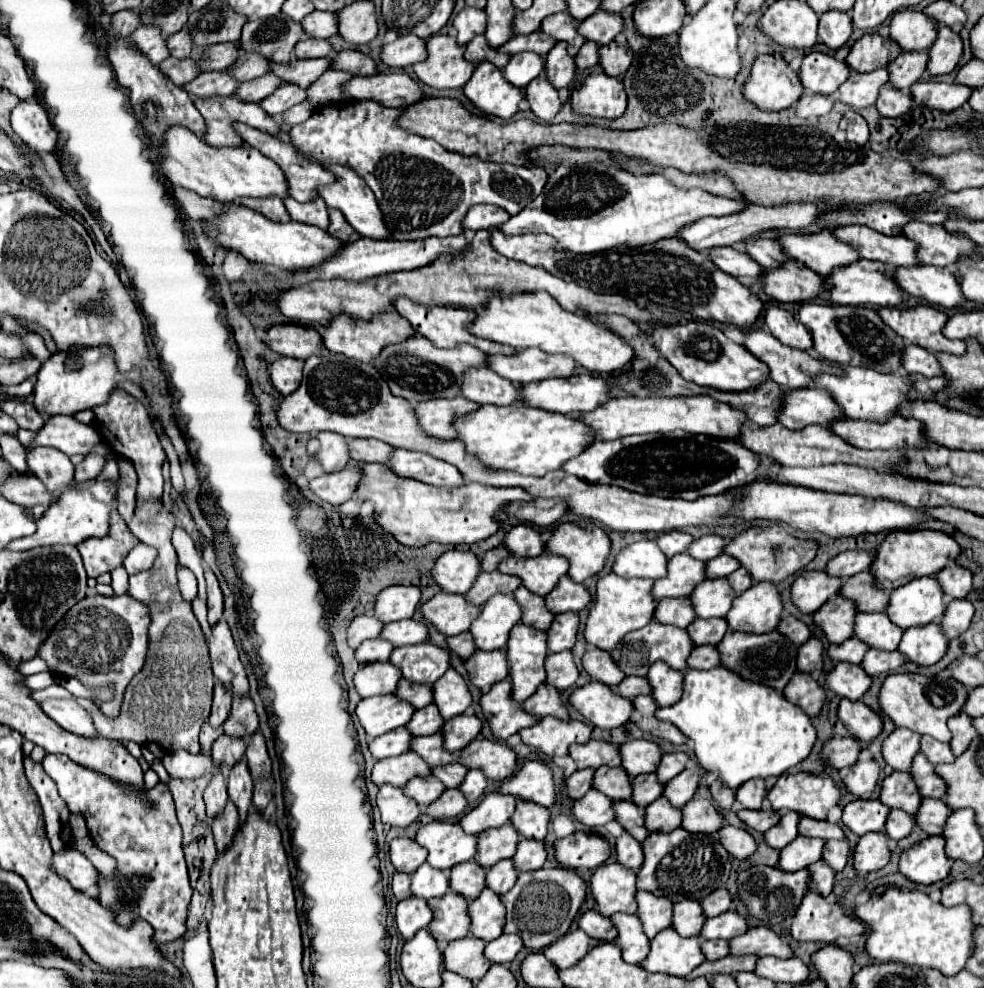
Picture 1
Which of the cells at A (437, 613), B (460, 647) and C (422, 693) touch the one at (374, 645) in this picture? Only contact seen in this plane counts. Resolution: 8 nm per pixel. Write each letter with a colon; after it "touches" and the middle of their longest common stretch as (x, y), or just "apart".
A: apart
B: apart
C: apart

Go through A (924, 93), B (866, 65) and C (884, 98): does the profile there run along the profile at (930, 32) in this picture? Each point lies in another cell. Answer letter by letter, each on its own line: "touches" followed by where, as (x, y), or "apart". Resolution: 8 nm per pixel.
A: apart
B: touches (896, 42)
C: apart

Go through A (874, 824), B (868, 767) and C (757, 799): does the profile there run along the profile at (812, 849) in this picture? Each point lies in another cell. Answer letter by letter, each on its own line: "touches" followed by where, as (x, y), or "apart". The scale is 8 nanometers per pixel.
A: apart
B: apart
C: apart

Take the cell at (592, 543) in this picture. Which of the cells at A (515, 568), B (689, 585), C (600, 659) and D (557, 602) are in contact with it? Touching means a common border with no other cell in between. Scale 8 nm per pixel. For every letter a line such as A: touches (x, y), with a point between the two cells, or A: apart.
A: touches (561, 556)
B: apart
C: apart
D: touches (573, 579)

